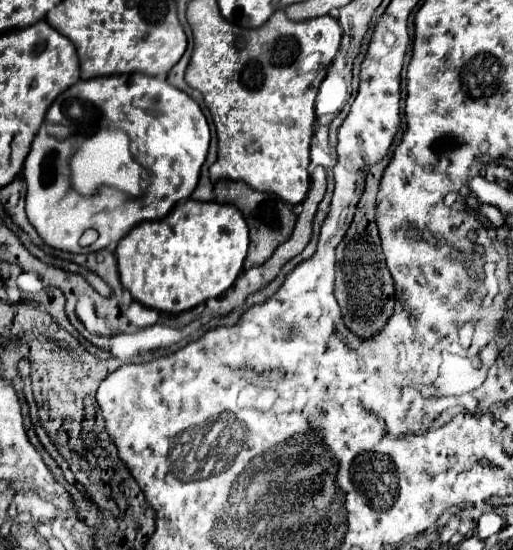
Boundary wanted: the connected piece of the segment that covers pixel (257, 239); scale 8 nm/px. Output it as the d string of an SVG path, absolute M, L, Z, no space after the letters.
M218 181L214 191L216 191L218 203L236 205L242 211L242 215L246 217L246 223L250 227L250 249L248 249L248 257L246 257L246 269L262 265L266 259L272 257L272 253L276 251L278 245L282 245L290 239L292 229L296 225L296 215L294 215L292 207L286 201L282 201L280 197L276 197L272 193L254 191L252 187L248 187L242 181Z

